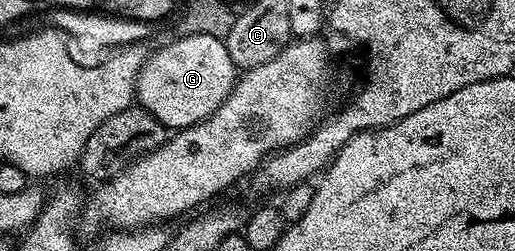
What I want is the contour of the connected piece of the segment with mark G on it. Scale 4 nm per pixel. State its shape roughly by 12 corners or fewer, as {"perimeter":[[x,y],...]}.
{"perimeter":[[174,37],[135,98],[170,131],[214,114],[239,77],[224,41]]}

